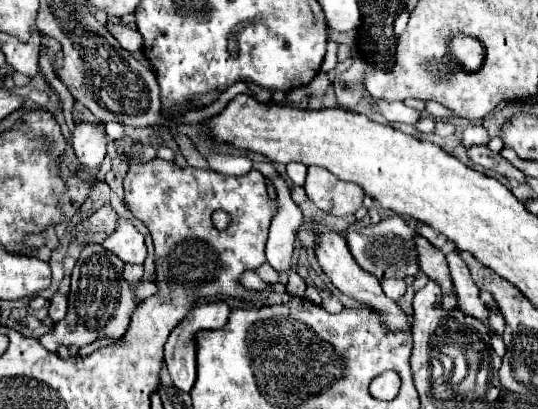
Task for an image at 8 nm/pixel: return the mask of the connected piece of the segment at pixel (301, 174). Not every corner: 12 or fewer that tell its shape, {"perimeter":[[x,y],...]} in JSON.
{"perimeter":[[300,162],[286,166],[288,178],[296,186],[304,186],[306,166]]}

